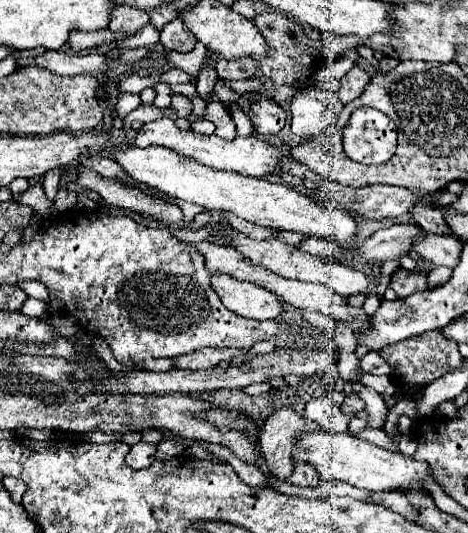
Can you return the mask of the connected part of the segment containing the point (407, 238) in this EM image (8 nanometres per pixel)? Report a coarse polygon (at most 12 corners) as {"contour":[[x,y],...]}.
{"contour":[[416,224],[374,232],[358,248],[370,260],[410,256],[422,236]]}

